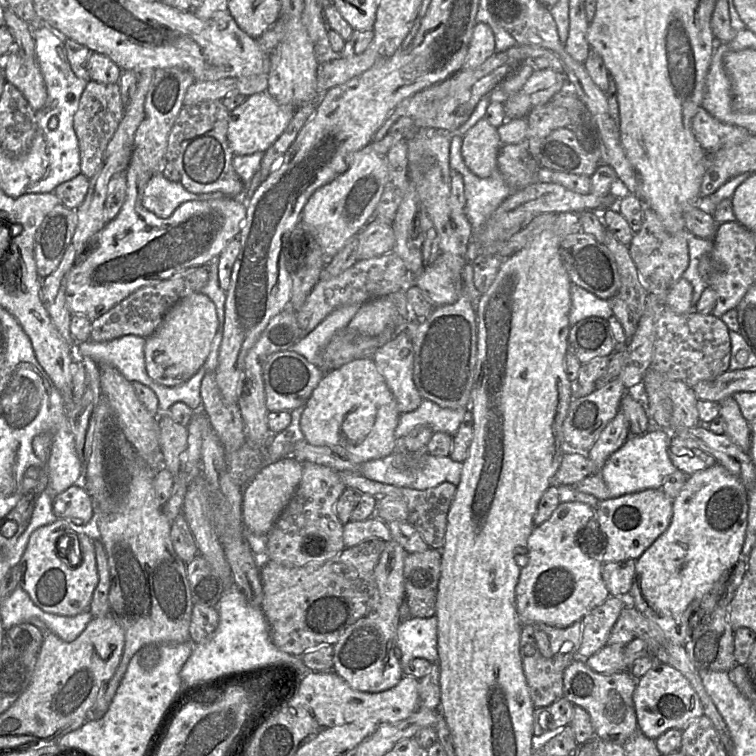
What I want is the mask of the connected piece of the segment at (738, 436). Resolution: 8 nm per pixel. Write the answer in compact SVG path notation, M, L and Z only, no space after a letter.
M728 397L720 404L719 415L724 420L725 434L740 449L750 452L751 447L751 428L750 424L743 417L740 408L733 397Z

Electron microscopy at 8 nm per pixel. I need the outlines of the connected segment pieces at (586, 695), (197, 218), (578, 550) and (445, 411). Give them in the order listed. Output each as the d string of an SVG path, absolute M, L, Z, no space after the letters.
M576 657L563 673L563 696L588 712L595 737L619 745L624 745L638 731L633 702L635 688L636 679L629 670L601 674L593 671L580 657Z
M134 151L125 174L127 194L121 211L104 226L96 245L69 273L66 301L73 315L81 314L94 320L141 287L169 279L190 268L207 265L216 260L226 245L240 233L246 216L246 203L237 202L232 197L189 200L179 205L170 217L160 218L142 206L143 192L152 175Z
M560 502L551 516L532 530L526 545L527 562L520 570L516 585L516 610L522 625L544 623L565 628L582 620L610 597L602 578L603 548L597 537L599 532L588 525L585 527L592 518L595 519L595 512L595 509L585 503Z
M423 399L417 409L400 415L395 437L399 442L418 425L429 426L434 433L445 432L454 436L467 410L442 408L430 400Z

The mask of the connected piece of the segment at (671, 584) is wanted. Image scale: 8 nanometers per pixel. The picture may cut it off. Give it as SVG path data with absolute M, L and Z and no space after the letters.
M717 463L690 475L680 493L672 500L673 514L667 530L636 560L627 603L658 625L677 645L684 646L691 635L690 628L695 627L691 613L715 598L718 601L732 569L741 558L749 512L748 494L740 479Z

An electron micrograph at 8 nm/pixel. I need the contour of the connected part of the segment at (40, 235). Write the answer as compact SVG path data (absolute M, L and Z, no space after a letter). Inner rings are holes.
M62 203L46 215L34 239L34 257L41 278L57 269L71 243L75 228L75 210Z

